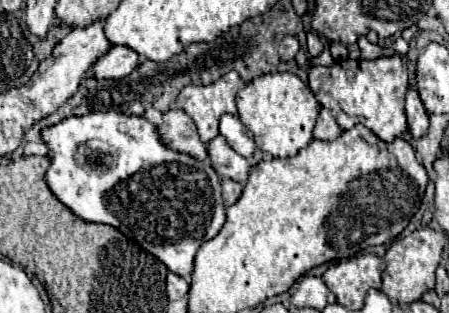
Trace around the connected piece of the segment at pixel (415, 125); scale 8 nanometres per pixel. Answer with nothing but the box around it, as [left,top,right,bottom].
[406,89,429,139]

